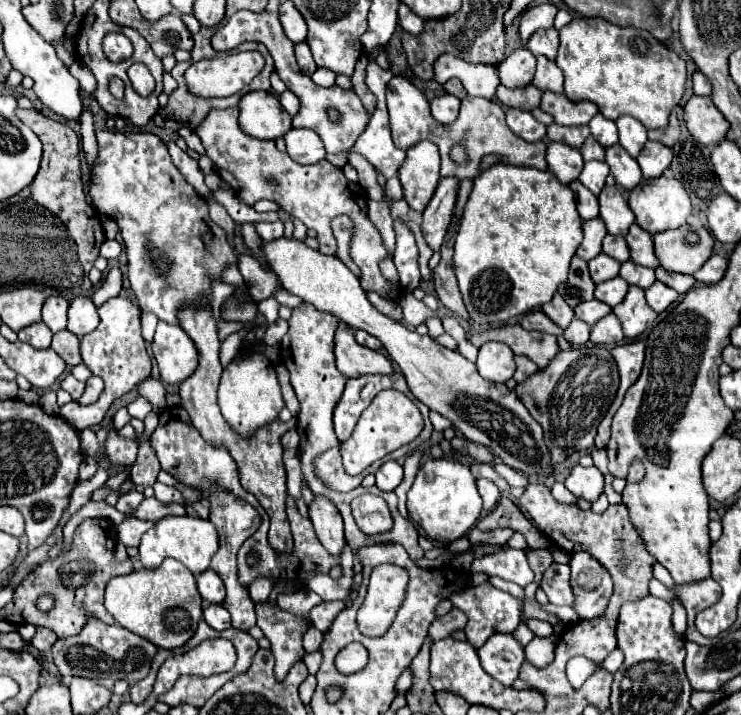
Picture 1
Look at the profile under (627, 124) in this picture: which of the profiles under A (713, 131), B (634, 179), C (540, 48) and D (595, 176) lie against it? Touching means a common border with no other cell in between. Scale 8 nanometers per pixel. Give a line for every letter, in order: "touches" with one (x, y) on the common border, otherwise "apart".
A: apart
B: touches (626, 150)
C: apart
D: apart

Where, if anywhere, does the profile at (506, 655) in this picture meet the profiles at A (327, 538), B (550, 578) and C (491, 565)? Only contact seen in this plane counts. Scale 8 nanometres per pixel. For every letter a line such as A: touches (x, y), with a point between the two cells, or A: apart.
A: apart
B: apart
C: apart

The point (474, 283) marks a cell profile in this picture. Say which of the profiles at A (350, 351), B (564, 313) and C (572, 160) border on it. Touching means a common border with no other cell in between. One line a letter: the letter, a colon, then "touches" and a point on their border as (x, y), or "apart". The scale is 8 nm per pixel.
A: apart
B: touches (550, 299)
C: touches (557, 178)

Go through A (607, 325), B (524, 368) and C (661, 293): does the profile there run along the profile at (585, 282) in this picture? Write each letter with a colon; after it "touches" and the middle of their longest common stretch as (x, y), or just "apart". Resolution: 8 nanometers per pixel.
A: apart
B: apart
C: apart

